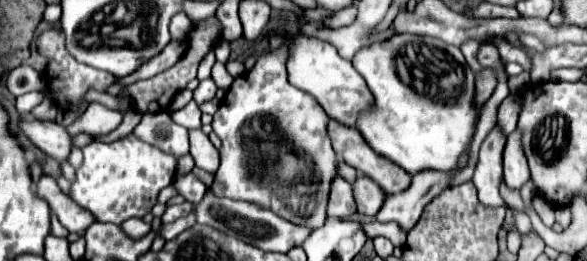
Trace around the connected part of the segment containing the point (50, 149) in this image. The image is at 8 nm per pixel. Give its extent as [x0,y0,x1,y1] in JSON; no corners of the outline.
[18,115,72,163]

